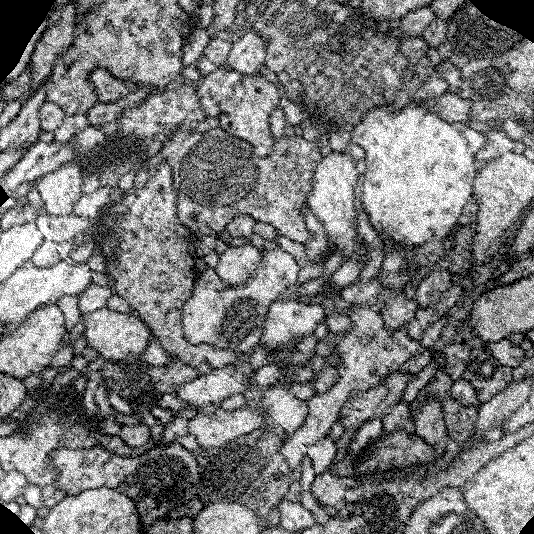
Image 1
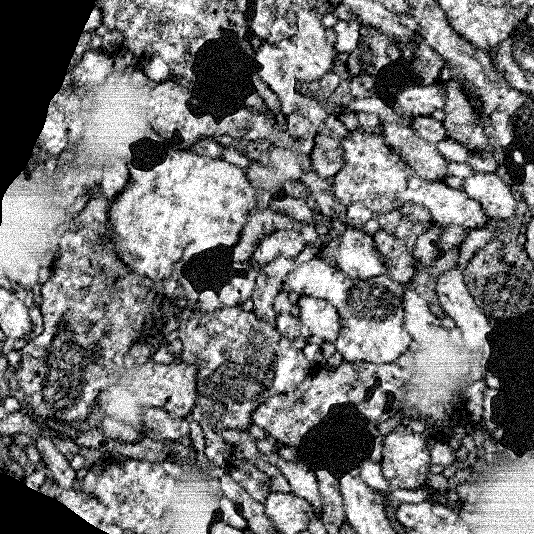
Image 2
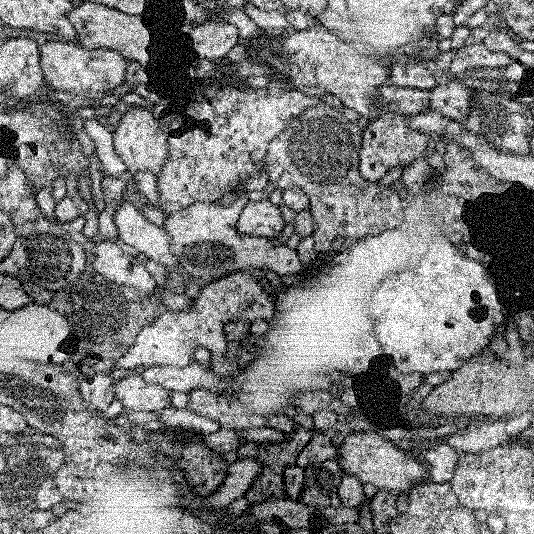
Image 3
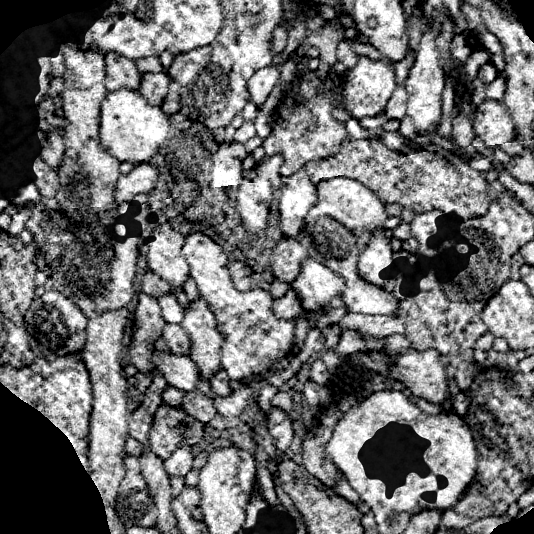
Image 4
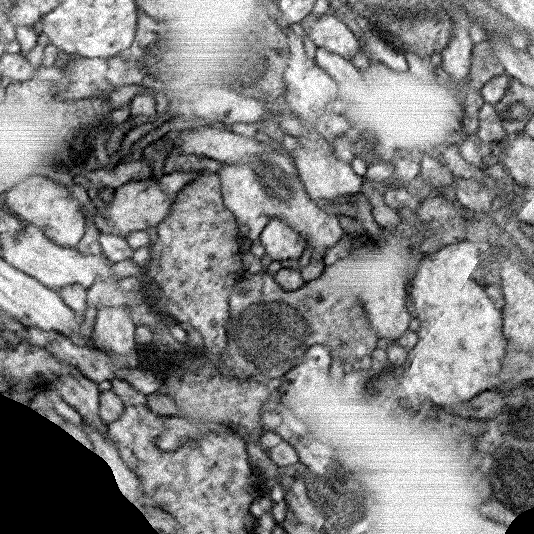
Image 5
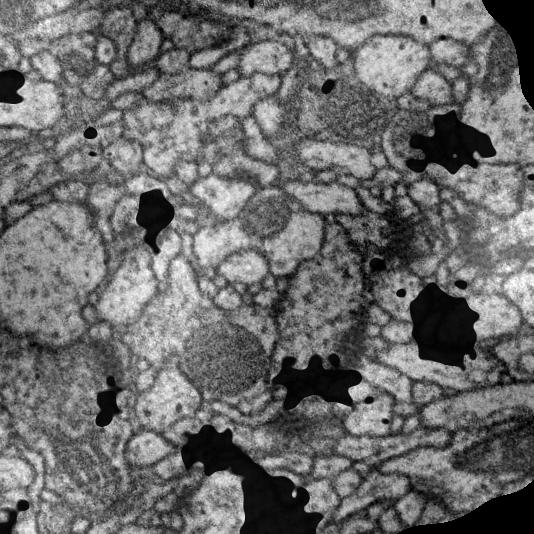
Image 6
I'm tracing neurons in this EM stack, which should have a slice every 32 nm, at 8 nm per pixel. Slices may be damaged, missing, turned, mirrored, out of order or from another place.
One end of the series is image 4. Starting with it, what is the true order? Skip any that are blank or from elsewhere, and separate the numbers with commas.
4, 2, 6, 1, 5, 3

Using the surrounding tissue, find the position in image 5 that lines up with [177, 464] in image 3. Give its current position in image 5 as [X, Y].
[405, 13]

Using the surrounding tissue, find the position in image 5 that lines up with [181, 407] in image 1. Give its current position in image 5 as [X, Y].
[191, 130]

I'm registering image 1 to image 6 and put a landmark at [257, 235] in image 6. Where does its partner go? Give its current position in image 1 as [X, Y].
[243, 297]

